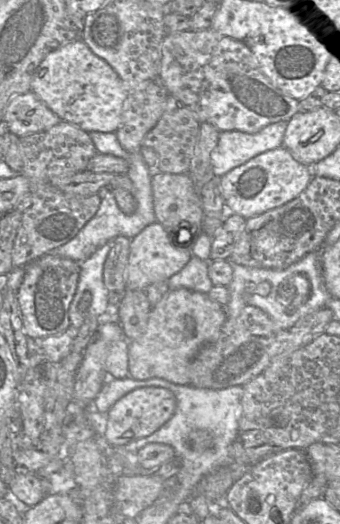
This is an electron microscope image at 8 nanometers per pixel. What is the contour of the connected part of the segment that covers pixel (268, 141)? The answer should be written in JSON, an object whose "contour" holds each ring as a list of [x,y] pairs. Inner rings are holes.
{"contour":[[[287,121],[269,124],[256,133],[222,131],[211,153],[213,176],[220,178],[255,156],[283,145]]]}

